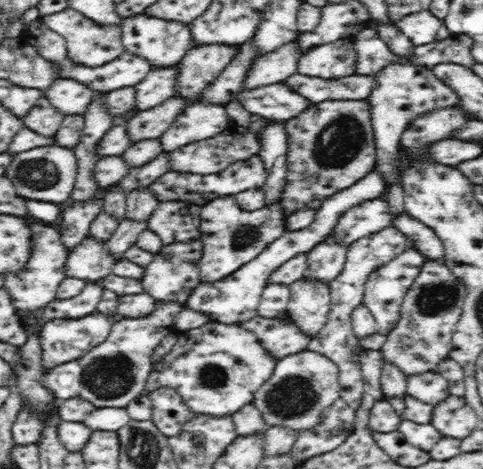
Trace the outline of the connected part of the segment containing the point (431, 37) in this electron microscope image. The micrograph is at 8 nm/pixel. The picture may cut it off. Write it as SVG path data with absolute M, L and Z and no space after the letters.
M429 9L404 16L396 22L396 26L416 47L436 41L437 32L442 25L443 19L432 14Z

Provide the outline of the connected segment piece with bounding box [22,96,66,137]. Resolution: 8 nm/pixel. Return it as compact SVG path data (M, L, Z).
M42 96L39 100L36 100L36 104L22 122L25 127L36 132L36 134L52 137L60 130L64 118L66 118L66 115L56 111L48 98Z

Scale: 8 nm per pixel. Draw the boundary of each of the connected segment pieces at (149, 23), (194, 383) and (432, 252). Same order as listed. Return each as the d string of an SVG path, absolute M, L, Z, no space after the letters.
M143 13L125 18L120 27L125 51L147 60L152 69L177 65L191 49L192 37L189 24L182 24L175 20L162 20Z
M210 321L200 328L177 332L177 341L170 353L153 363L148 376L144 394L148 395L158 388L173 388L186 403L193 415L231 416L245 404L252 403L254 393L274 374L277 358L272 358L262 348L258 337L240 325L220 324Z
M405 212L394 216L391 224L412 241L414 249L423 254L426 260L444 260L444 244L428 226Z

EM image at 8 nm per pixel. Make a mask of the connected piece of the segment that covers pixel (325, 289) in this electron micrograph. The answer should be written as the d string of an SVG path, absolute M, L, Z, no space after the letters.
M296 280L289 285L290 298L287 306L287 317L308 336L316 336L326 324L331 307L329 285L315 280Z

